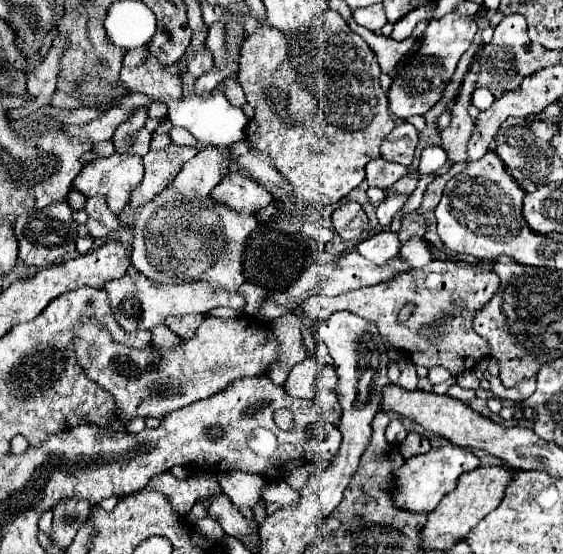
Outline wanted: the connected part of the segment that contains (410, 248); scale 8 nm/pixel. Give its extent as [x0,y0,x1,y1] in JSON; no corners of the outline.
[401,238,431,268]

